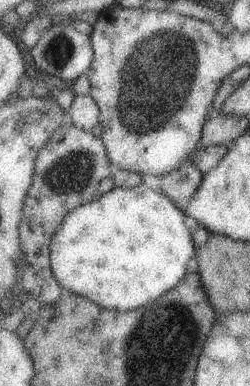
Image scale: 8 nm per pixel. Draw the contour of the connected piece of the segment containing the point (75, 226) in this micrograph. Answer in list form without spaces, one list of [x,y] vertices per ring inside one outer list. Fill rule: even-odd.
[[[142,183],[136,186],[136,188],[116,187],[102,196],[102,198],[95,199],[70,212],[68,218],[64,220],[62,228],[56,232],[56,236],[52,240],[52,268],[54,268],[56,278],[60,280],[60,284],[62,284],[67,293],[76,293],[80,296],[85,296],[92,300],[92,302],[101,304],[112,310],[130,312],[130,310],[144,308],[150,302],[156,302],[158,298],[168,294],[168,292],[172,292],[174,288],[178,288],[184,282],[184,278],[188,276],[188,272],[193,269],[190,262],[193,261],[192,258],[194,256],[197,256],[197,251],[196,240],[194,240],[194,234],[192,234],[192,230],[188,226],[188,213],[185,209],[181,209],[179,203],[166,195],[163,190],[160,192],[160,190],[154,190],[152,186]]]

